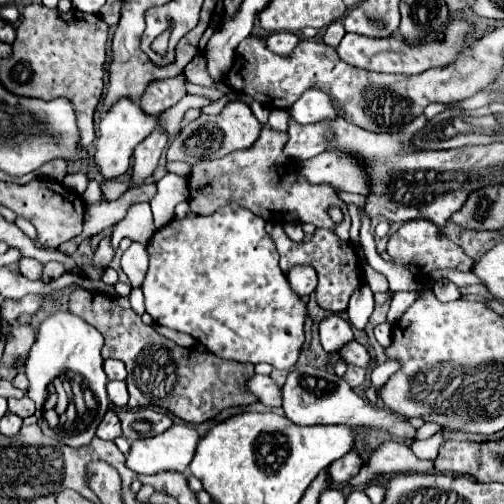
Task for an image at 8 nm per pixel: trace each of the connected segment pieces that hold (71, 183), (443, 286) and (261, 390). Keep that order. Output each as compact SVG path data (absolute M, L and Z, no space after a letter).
M69 172L65 178L63 178L63 184L71 190L75 190L77 194L83 194L85 188L89 186L89 176L85 172Z
M437 282L433 292L441 302L451 302L451 300L457 300L461 296L459 288L453 282Z
M255 374L247 382L247 390L265 406L281 406L281 388L277 388L277 384L269 376Z

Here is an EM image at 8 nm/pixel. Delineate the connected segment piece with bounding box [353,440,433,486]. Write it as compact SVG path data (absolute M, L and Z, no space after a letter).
M381 442L363 460L363 468L353 478L353 486L367 486L377 474L401 474L401 472L433 472L433 460L419 460L415 454L399 442Z

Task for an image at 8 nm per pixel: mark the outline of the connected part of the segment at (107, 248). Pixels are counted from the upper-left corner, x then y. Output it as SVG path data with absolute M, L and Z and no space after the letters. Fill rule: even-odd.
M103 238L103 240L99 242L95 254L93 254L93 264L99 266L99 268L107 268L109 262L111 262L111 258L113 258L113 254L115 254L115 252L113 252L113 248L111 248L111 244L109 244L109 238Z

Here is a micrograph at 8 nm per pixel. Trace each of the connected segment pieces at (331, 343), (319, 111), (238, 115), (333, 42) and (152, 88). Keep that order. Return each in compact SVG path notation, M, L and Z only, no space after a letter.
M331 314L319 322L319 338L325 352L335 354L345 342L353 340L353 330L349 320L341 318L339 314Z
M309 90L291 106L291 114L299 124L315 124L323 118L337 116L337 110L327 94L321 90Z
M233 100L227 102L227 106L223 108L221 114L217 116L209 116L209 114L201 114L197 120L189 122L171 142L171 146L167 148L167 160L181 160L187 162L191 166L195 166L201 160L215 160L221 156L227 156L233 150L241 150L241 148L249 148L261 132L261 124L255 118L255 114L251 112L251 108L245 102Z
M337 20L337 22L333 22L333 24L327 26L327 30L325 30L325 34L323 34L323 44L335 48L335 46L341 42L343 36L345 36L345 28L343 28L343 24Z
M179 74L175 78L167 78L167 80L155 80L147 86L147 90L141 96L141 108L147 114L159 114L167 108L171 108L173 104L177 104L185 94L185 74Z

